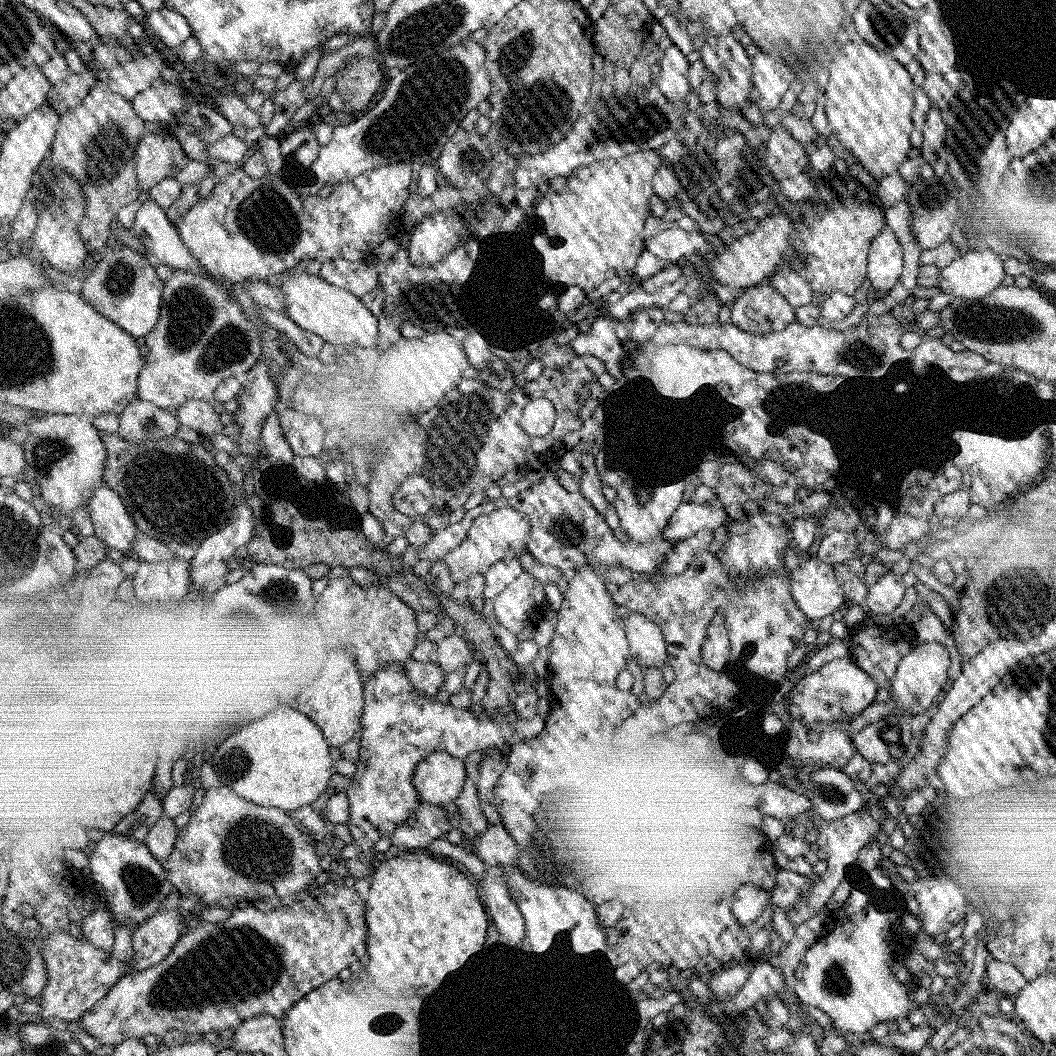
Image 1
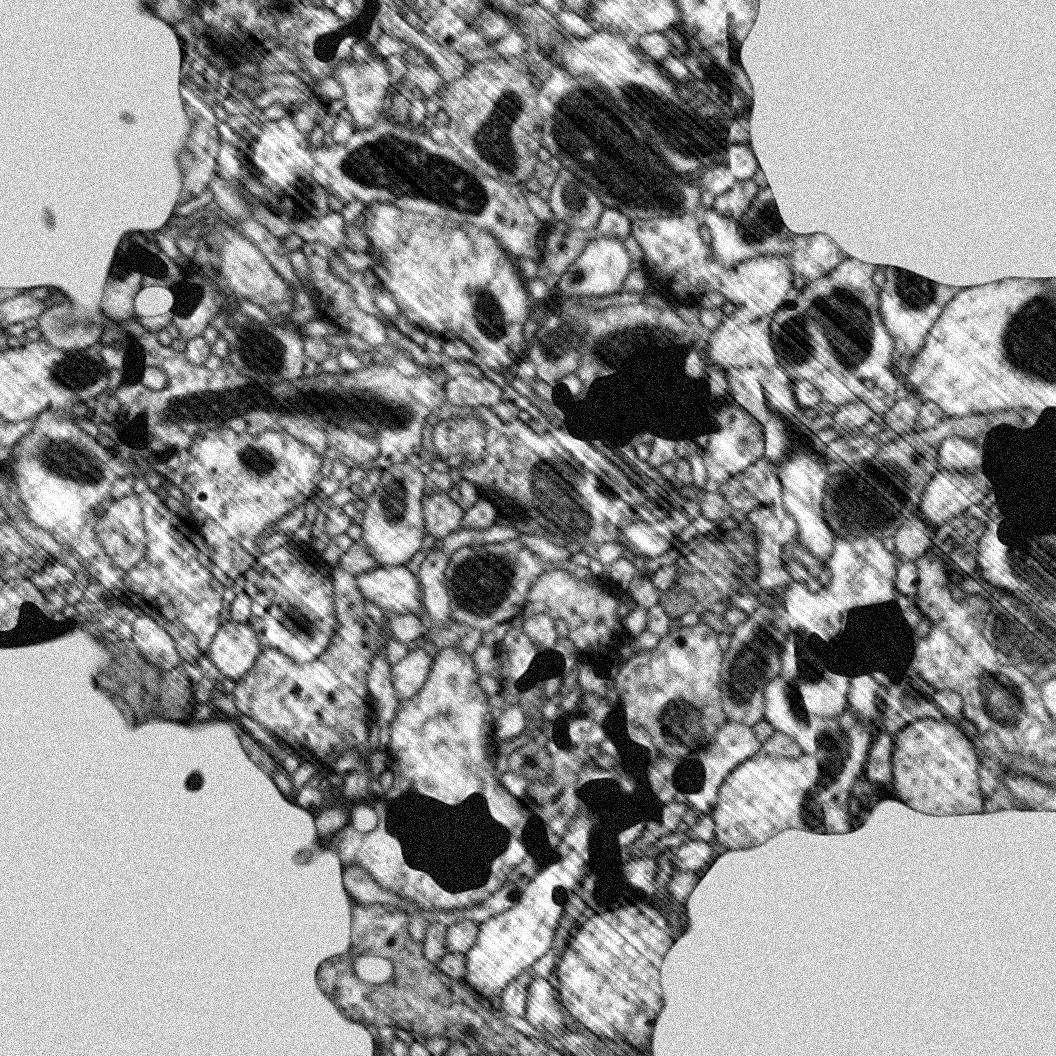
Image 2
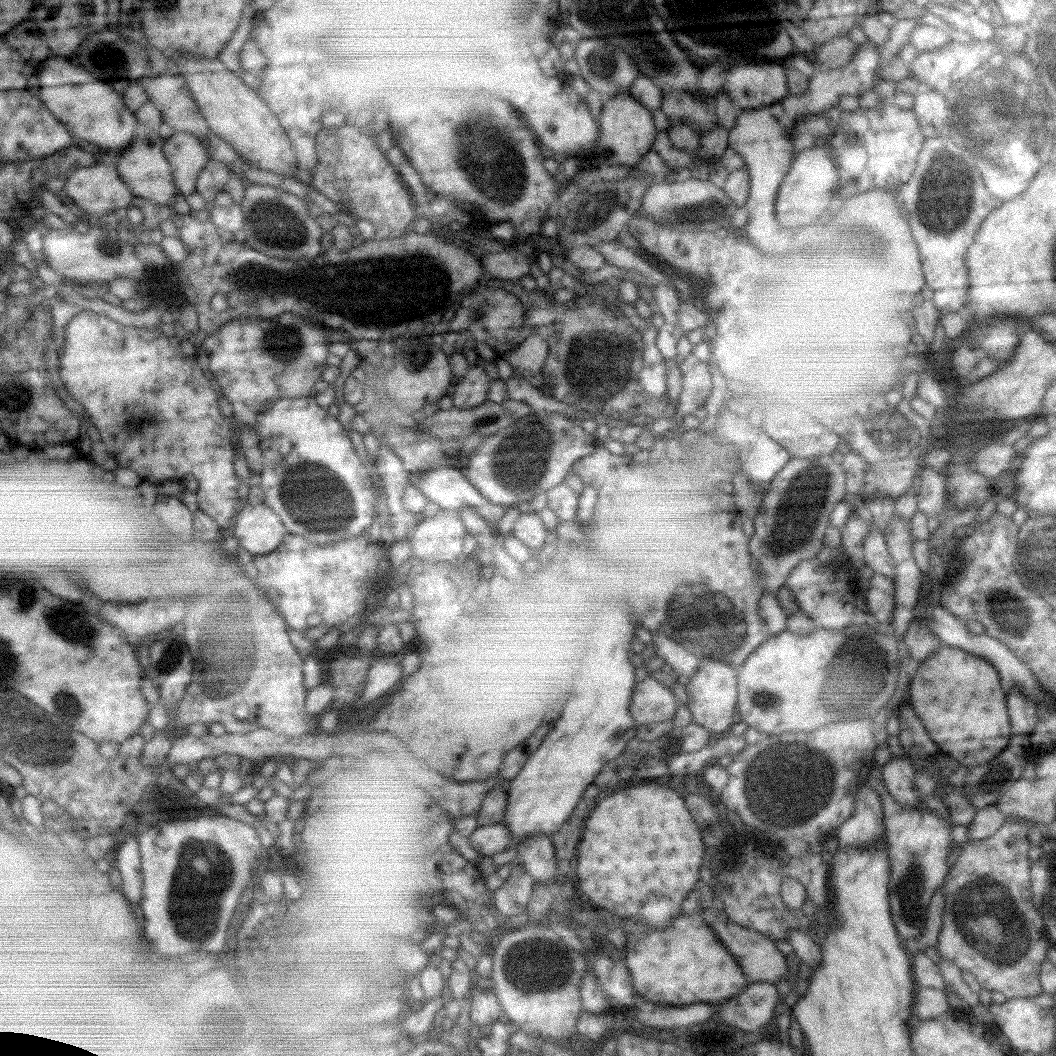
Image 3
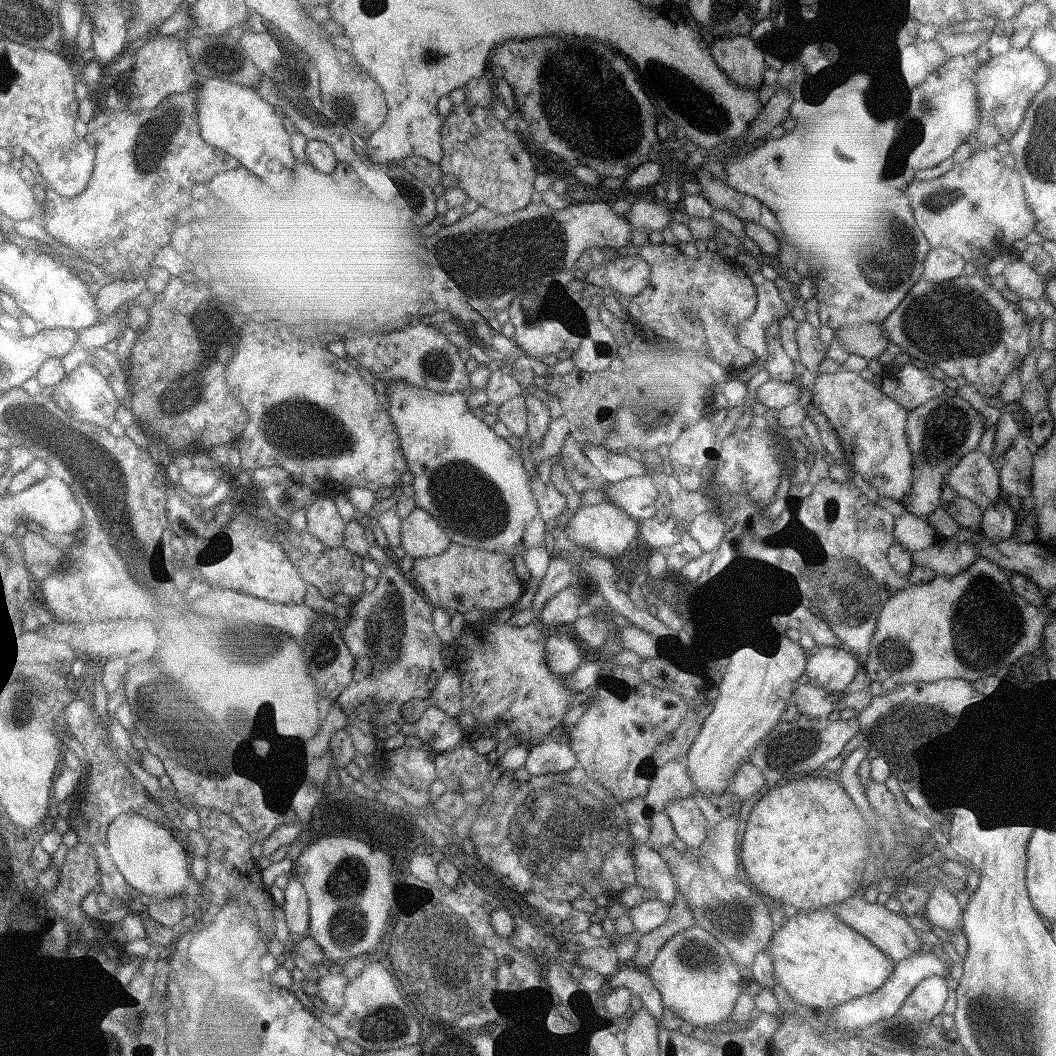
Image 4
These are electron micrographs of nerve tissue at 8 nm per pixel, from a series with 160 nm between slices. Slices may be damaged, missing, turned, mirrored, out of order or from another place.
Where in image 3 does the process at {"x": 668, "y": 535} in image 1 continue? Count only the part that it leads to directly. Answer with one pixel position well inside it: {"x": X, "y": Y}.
{"x": 446, "y": 486}

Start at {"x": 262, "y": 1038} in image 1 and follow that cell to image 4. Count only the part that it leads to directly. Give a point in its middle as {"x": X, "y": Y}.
{"x": 890, "y": 933}

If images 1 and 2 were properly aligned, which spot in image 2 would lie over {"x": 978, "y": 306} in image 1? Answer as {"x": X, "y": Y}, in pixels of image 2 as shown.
{"x": 60, "y": 361}

